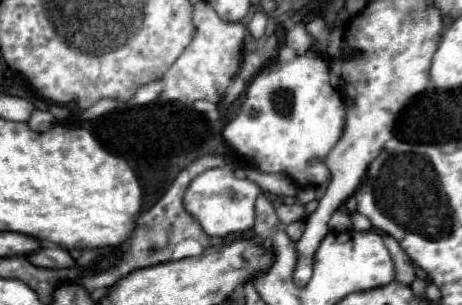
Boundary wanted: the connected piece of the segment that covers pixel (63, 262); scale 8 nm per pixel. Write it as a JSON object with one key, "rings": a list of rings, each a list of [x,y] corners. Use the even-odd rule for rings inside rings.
{"rings":[[[44,244],[38,252],[30,254],[28,260],[34,266],[40,268],[48,268],[48,270],[62,270],[62,268],[72,268],[76,264],[76,260],[72,260],[70,252],[62,246],[56,244]]]}

